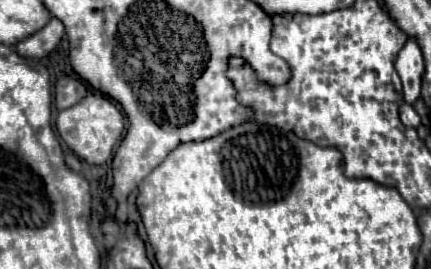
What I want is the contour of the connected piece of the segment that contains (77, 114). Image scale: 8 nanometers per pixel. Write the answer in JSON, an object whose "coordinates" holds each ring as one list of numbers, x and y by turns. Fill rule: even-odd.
{"coordinates":[[91,92,79,104,59,112,57,130,59,130,61,138,65,140,65,144,79,158,87,160,89,164,105,164,109,158,113,158,113,148,123,136,125,118,111,98,107,98,105,94,99,94,99,92]]}

